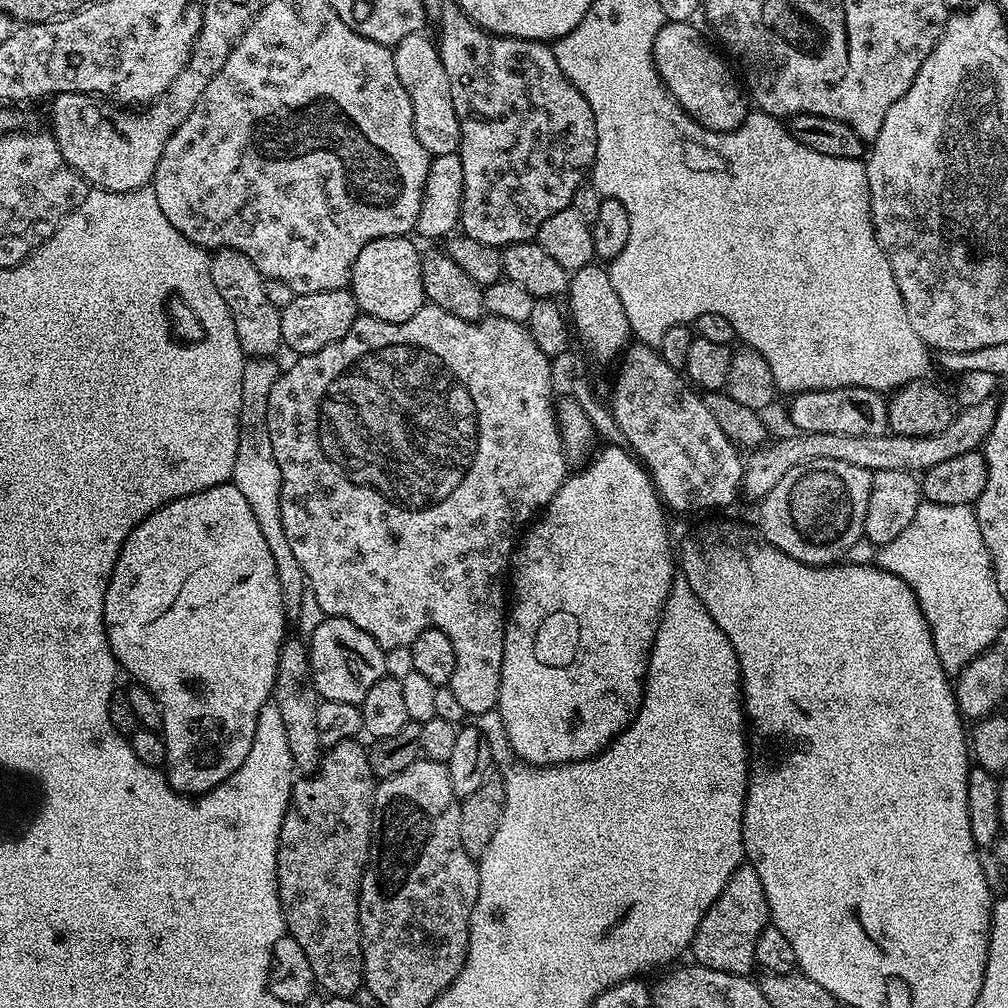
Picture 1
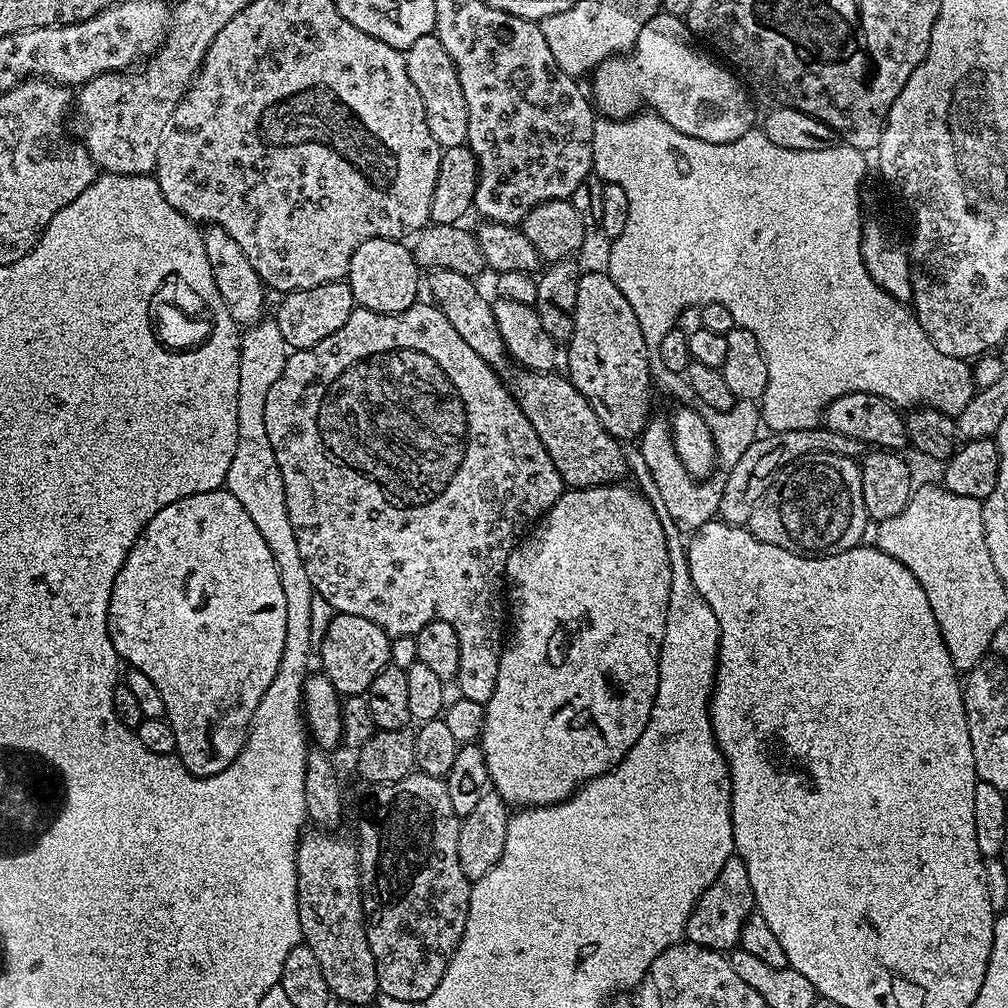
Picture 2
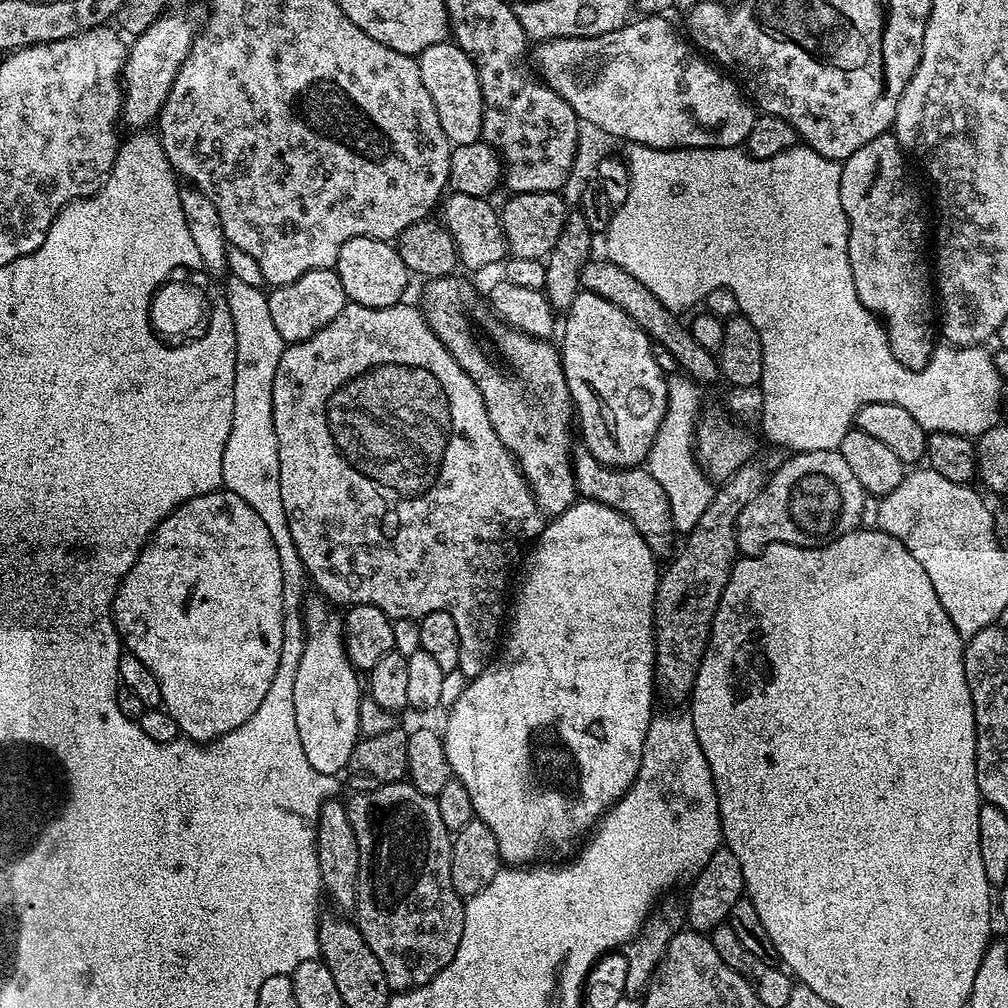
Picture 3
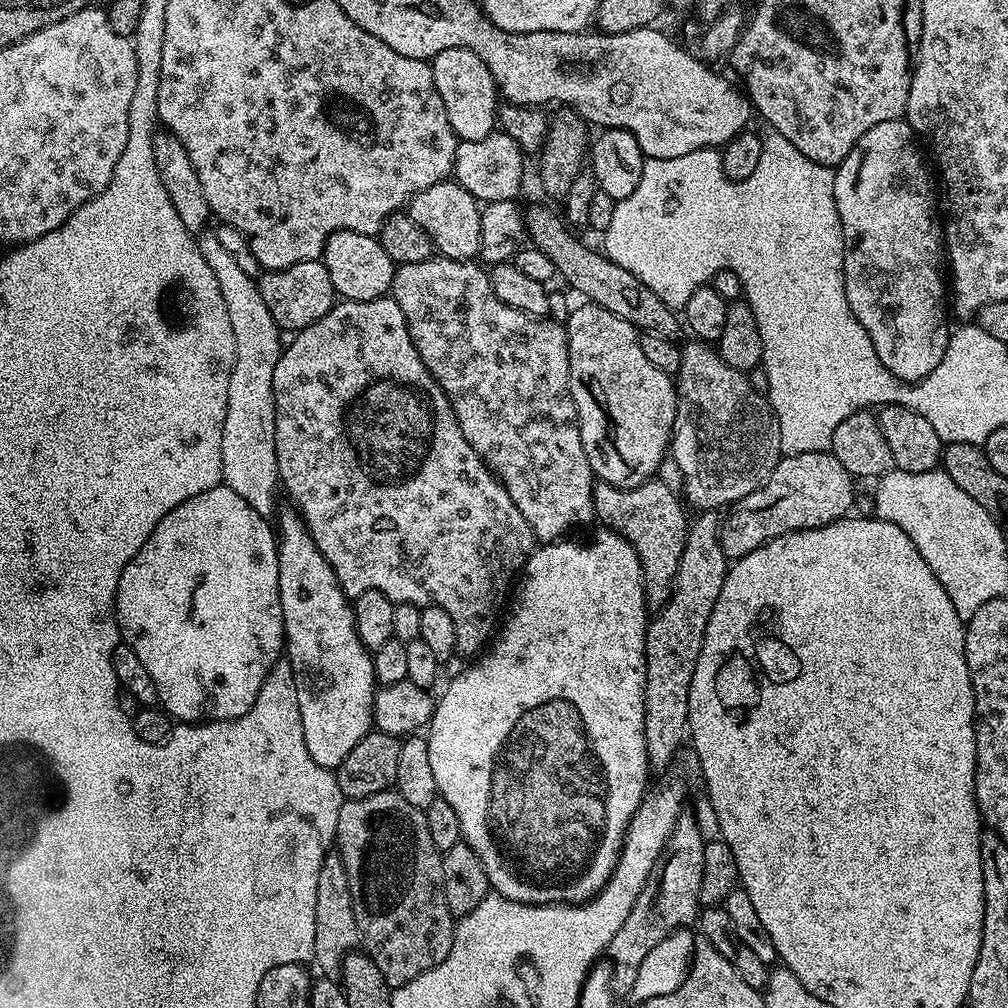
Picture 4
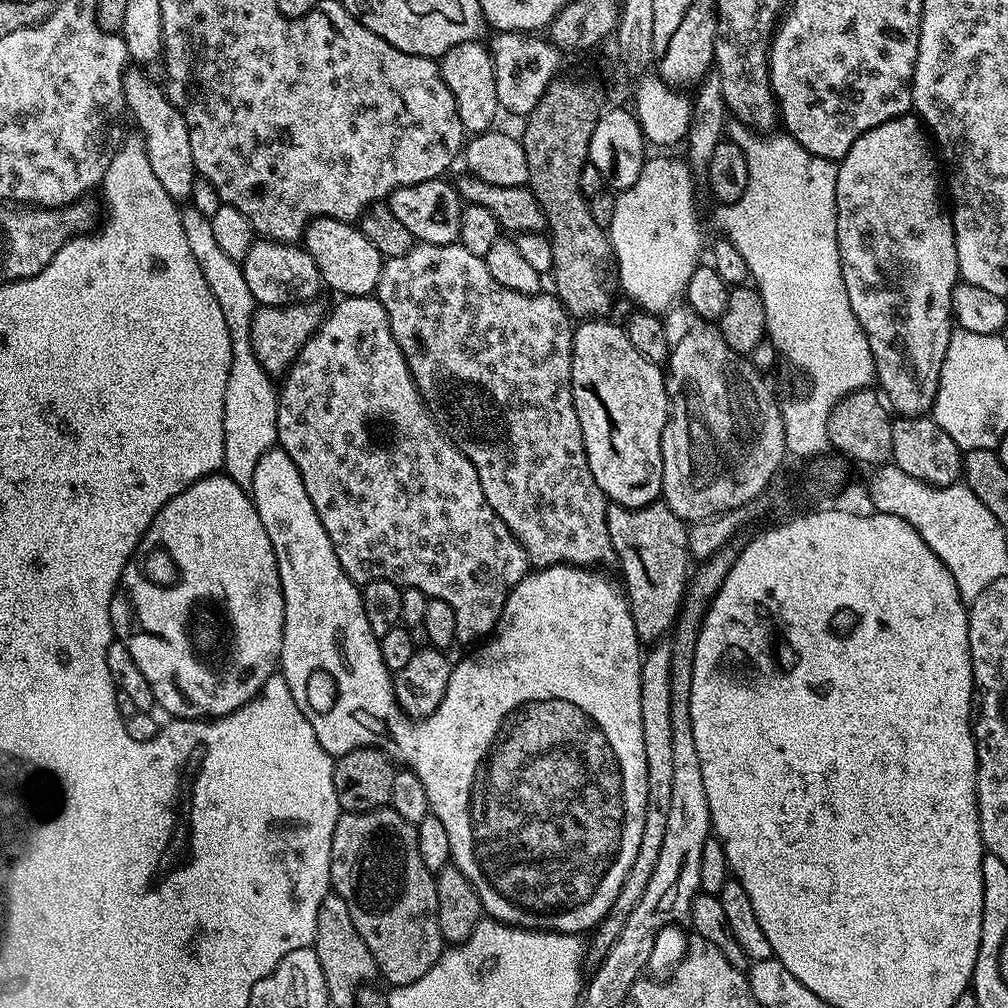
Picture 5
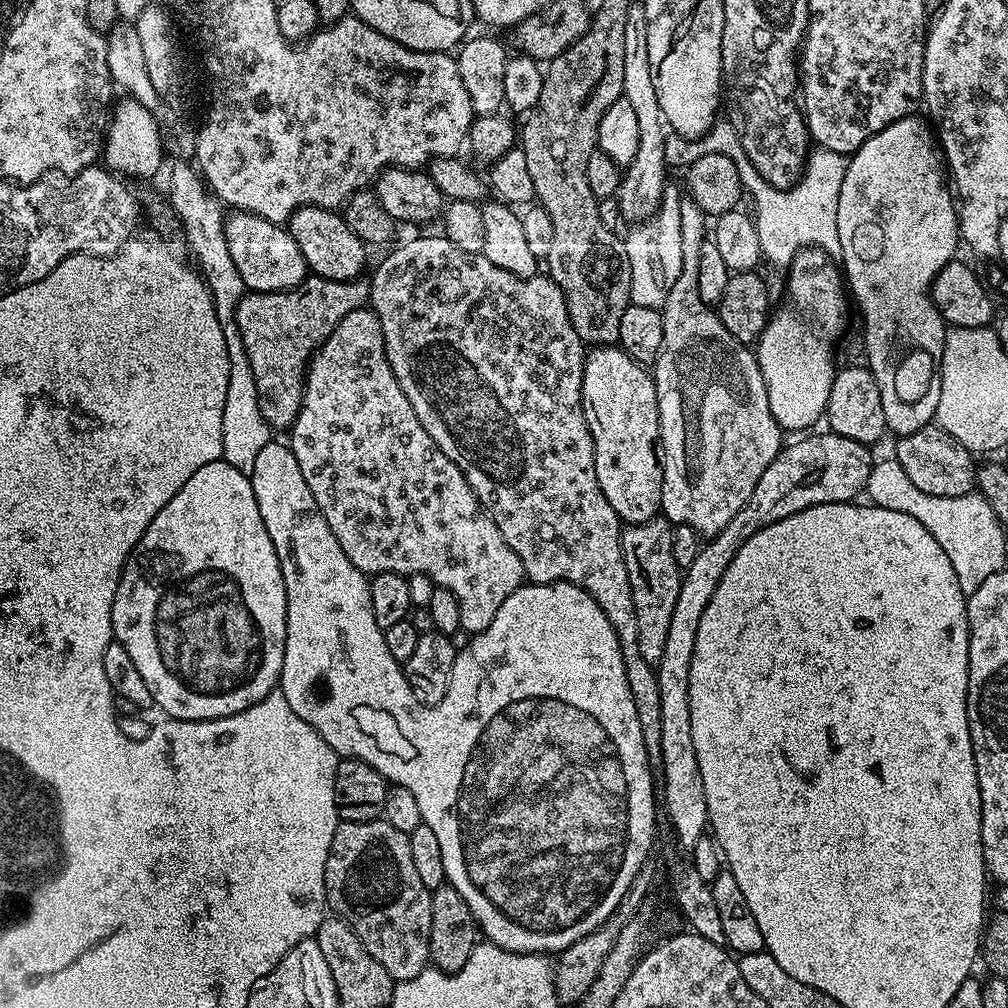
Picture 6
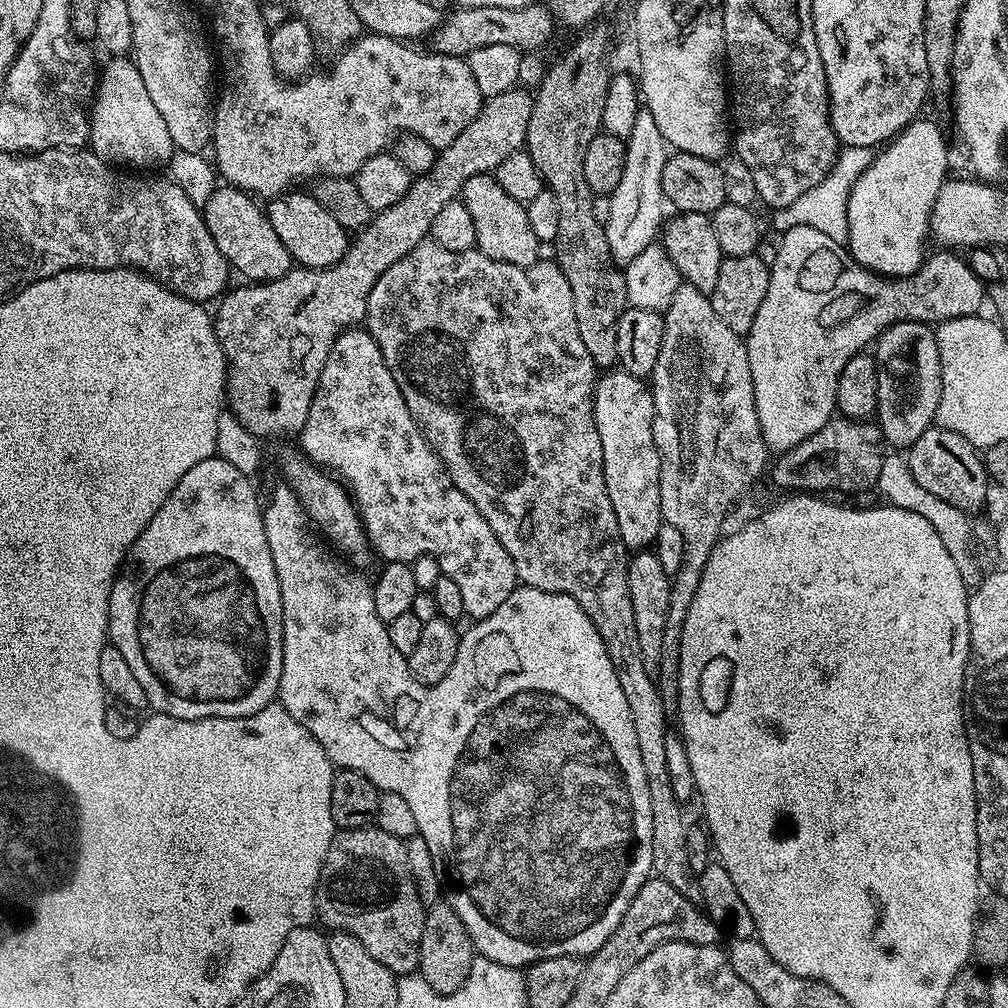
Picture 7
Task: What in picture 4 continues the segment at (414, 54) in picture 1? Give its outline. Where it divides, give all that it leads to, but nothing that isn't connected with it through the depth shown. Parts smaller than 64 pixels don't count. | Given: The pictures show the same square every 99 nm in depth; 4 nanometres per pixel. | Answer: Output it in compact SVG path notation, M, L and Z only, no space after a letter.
M469 48L442 50L442 54L432 57L434 86L438 86L438 95L442 97L442 106L446 106L446 118L454 130L457 141L475 142L477 138L486 138L486 134L498 128L498 89L486 62Z

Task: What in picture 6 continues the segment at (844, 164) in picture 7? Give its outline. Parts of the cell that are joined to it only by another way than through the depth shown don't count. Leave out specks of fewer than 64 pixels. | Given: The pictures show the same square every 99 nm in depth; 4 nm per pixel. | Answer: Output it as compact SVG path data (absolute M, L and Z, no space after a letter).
M718 118L711 130L699 139L687 139L685 136L670 132L665 135L663 146L664 165L667 169L687 168L705 154L723 154L733 159L740 177L746 179L746 188L756 199L756 230L758 242L765 261L768 260L776 268L787 269L792 259L803 248L821 248L829 254L840 251L838 242L838 194L842 190L842 178L846 178L846 166L849 157L842 152L826 150L816 146L809 151L808 163L804 165L804 173L791 188L775 188L770 186L757 174L750 171L746 152L742 147L734 126L726 118Z

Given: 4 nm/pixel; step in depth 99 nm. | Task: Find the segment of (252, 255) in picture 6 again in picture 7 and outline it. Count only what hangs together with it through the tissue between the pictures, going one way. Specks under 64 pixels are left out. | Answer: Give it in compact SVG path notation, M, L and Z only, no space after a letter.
M217 186L210 198L202 206L206 230L210 230L210 238L228 260L233 269L236 268L248 282L277 280L294 267L290 250L282 246L274 226L270 226L267 211L256 204L249 193L231 186Z

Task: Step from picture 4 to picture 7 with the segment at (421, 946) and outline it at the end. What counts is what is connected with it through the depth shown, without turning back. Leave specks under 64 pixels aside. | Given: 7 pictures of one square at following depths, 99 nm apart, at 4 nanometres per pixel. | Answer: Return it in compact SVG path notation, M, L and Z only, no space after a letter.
M375 826L337 831L330 850L324 852L324 865L316 887L319 923L328 930L354 934L370 950L370 955L397 977L419 969L426 911L414 886L414 874L410 874L407 849L405 841Z

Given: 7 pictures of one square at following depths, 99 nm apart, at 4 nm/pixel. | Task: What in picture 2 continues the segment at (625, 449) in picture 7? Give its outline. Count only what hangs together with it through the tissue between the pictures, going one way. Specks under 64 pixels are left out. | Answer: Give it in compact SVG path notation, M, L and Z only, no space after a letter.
M585 271L578 282L578 306L574 314L574 334L566 341L568 348L568 369L566 375L577 390L590 402L594 414L598 414L598 422L610 435L621 442L639 437L650 423L648 411L652 408L654 387L648 365L646 342L642 326L638 326L638 318L634 318L634 310L630 310L630 302L614 286L607 271Z

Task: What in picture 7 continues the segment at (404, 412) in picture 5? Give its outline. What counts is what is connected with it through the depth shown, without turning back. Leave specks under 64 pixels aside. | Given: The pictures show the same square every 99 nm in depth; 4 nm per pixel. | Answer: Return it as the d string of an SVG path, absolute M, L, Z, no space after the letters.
M357 326L348 329L334 342L334 346L326 358L326 366L322 366L314 402L310 406L310 414L306 418L306 426L298 434L299 440L301 448L299 451L307 459L321 469L331 470L346 485L352 499L356 501L356 510L360 514L360 520L364 523L364 532L368 535L368 542L372 545L373 553L379 559L381 556L381 561L411 564L420 556L432 556L438 562L442 575L453 580L458 586L459 592L462 593L464 615L472 622L490 618L490 614L494 614L494 610L498 610L498 606L502 606L502 602L506 602L506 598L510 598L510 594L516 591L518 581L510 554L506 554L502 542L498 542L494 530L490 530L486 518L482 518L482 514L476 509L474 502L470 502L470 498L466 498L466 494L462 494L462 490L458 490L458 486L454 486L450 474L444 468L444 463L438 458L436 451L429 446L428 439L424 437L424 433L421 432L419 426L416 425L416 420L410 414L410 410L402 398L402 390L398 390L398 382L394 382L394 374L390 374L390 370L382 358L382 350L378 350L378 342L374 342L374 338L363 327Z

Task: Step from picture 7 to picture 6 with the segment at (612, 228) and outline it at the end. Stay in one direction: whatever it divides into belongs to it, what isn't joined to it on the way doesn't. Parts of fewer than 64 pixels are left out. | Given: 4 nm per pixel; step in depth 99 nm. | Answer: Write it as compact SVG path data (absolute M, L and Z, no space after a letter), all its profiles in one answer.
M634 2L630 6L630 14L624 32L624 57L626 63L622 66L622 99L630 102L634 114L638 117L638 146L634 158L622 172L618 199L620 214L625 221L639 222L647 220L659 207L660 199L664 196L666 167L664 165L663 146L666 135L664 115L658 106L658 94L654 91L654 81L650 79L650 54L646 50L646 14L643 3Z

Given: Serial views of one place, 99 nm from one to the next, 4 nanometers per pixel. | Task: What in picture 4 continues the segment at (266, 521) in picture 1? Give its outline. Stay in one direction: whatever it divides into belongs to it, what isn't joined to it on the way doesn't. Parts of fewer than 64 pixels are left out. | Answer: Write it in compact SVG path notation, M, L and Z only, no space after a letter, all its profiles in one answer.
M205 231L199 237L200 253L206 258L206 268L214 270L218 278L218 290L222 290L222 299L226 301L226 310L230 314L230 326L234 330L234 366L230 374L230 390L226 394L226 422L222 426L222 481L223 487L234 490L246 503L254 506L258 514L271 517L277 511L276 488L278 492L278 458L274 442L274 366L282 351L281 329L277 328L266 301L262 299L259 283L240 265L240 260L212 233Z

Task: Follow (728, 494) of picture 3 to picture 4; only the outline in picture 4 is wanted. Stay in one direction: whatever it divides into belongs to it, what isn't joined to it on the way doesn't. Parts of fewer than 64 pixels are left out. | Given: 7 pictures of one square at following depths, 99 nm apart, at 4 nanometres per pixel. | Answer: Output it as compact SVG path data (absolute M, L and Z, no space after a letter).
M704 510L700 516L688 525L686 550L682 550L682 562L678 562L678 574L672 584L672 597L664 603L649 619L648 632L644 636L644 653L646 654L646 674L644 675L644 737L648 762L653 769L664 768L676 756L680 747L685 747L689 739L688 715L690 714L690 682L694 678L694 666L700 657L702 642L706 634L706 622L710 622L710 614L714 610L714 602L718 602L718 594L722 594L722 582L726 582L726 574L730 567L728 555L722 550L720 541L721 517L715 511Z

